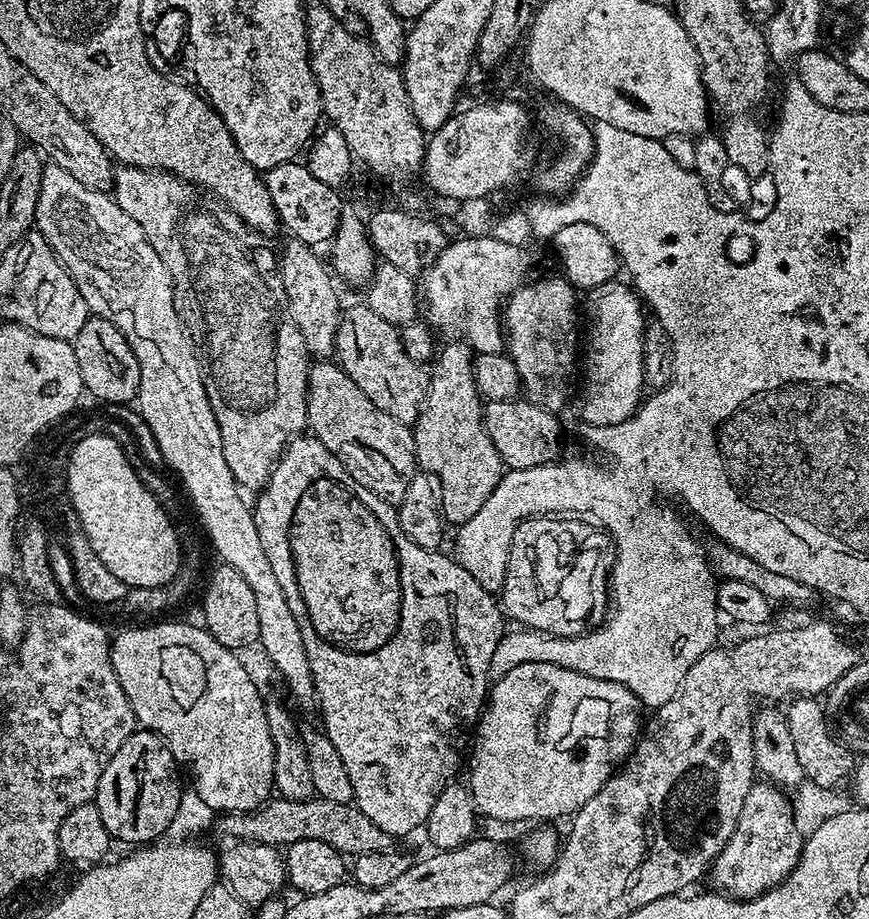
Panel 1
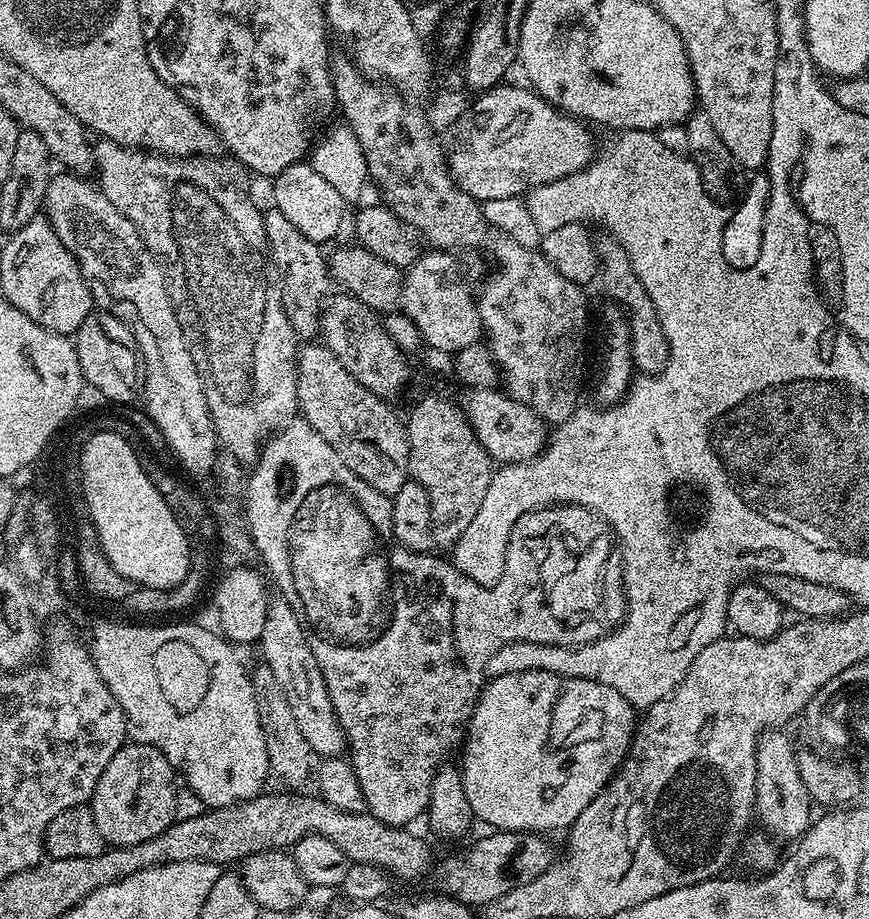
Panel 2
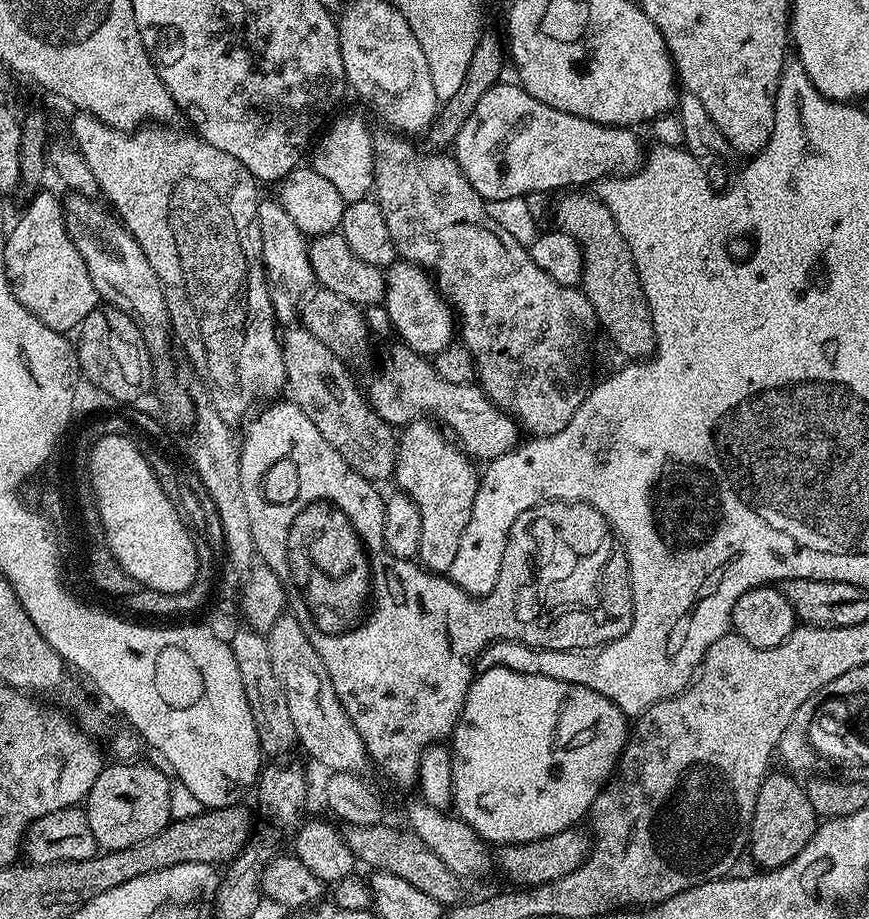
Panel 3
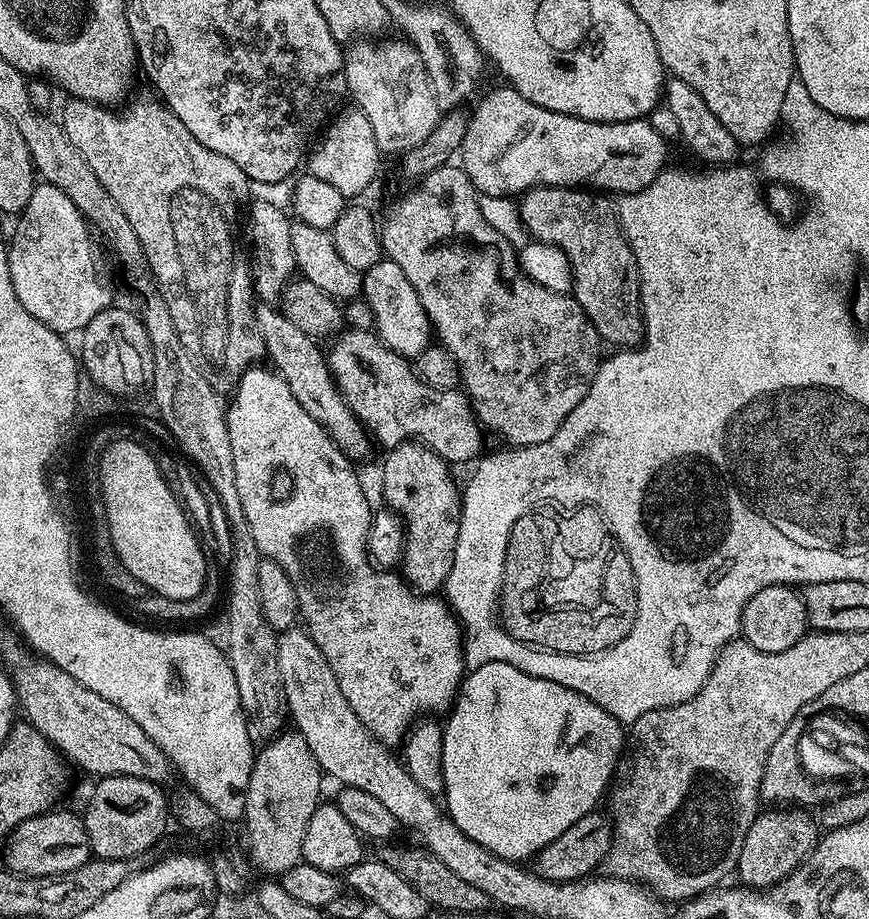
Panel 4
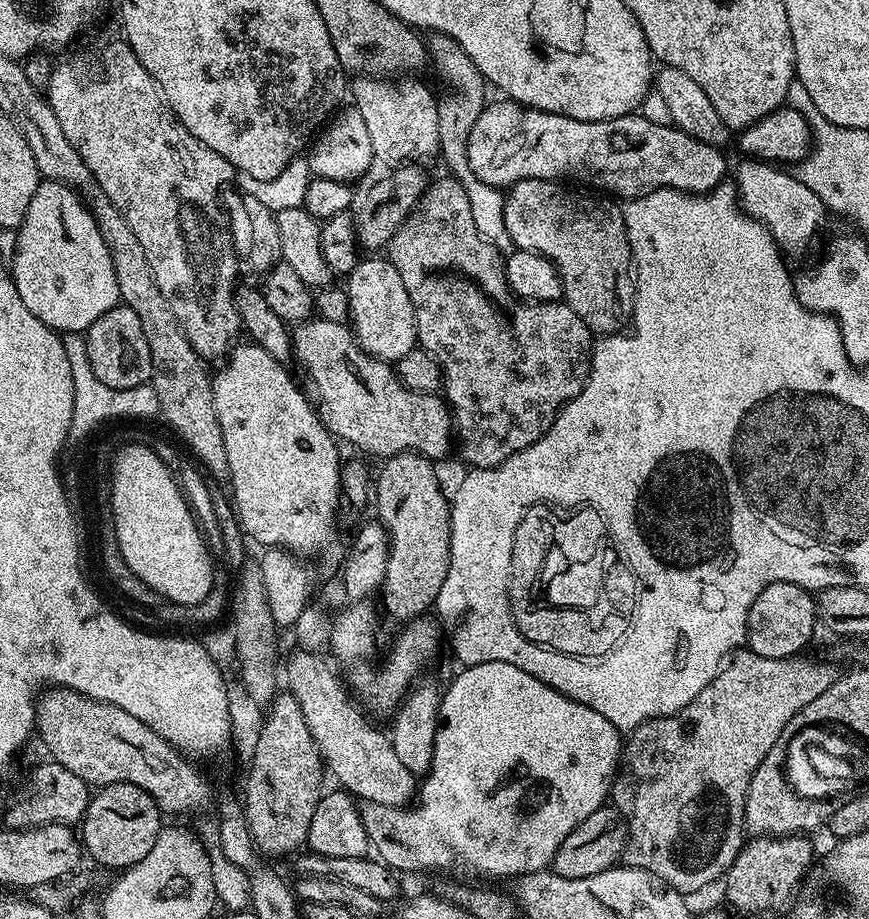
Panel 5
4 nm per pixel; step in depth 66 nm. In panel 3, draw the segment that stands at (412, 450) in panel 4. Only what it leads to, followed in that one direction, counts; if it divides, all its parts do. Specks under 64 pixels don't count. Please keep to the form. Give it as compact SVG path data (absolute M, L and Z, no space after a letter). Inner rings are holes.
M431 419L411 420L403 425L396 445L395 487L418 506L422 518L418 560L429 572L451 573L452 563L458 555L458 542L462 542L466 522L470 522L470 510L474 508L480 485L475 467L477 465L470 457L461 452Z

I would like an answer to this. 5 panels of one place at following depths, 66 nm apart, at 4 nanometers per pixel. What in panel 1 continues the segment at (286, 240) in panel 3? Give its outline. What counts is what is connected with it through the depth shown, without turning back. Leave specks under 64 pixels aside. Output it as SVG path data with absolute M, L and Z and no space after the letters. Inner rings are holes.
M295 238L287 242L280 256L280 269L291 316L302 333L309 355L316 358L331 357L335 351L337 326L342 315L342 303L334 284L335 277L311 245Z

